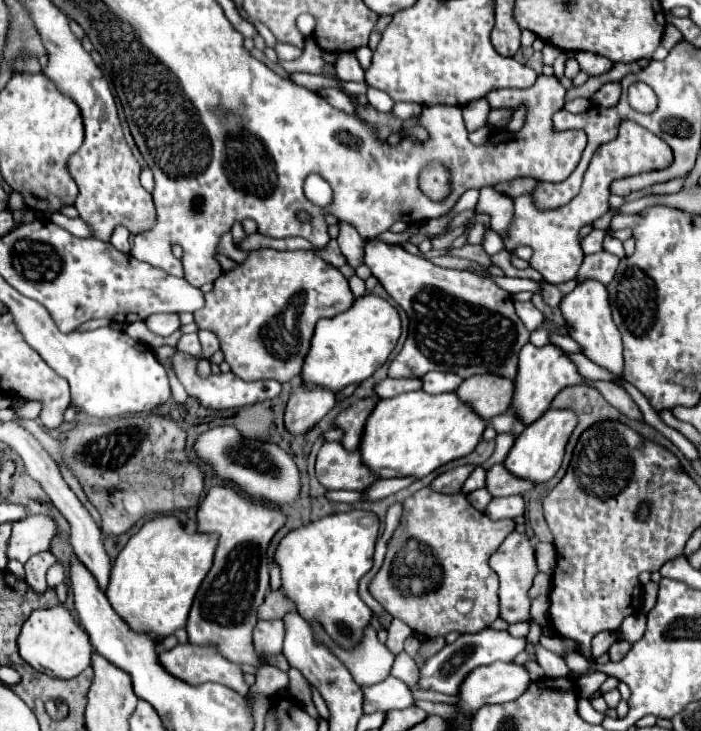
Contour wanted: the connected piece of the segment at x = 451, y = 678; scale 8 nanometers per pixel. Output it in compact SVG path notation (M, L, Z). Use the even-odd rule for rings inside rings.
M483 629L479 633L473 635L461 635L453 645L445 645L445 649L441 649L439 653L435 653L425 667L421 669L421 687L423 689L433 689L437 693L447 693L447 695L455 695L459 693L459 687L463 683L463 679L481 665L491 665L495 661L513 661L523 649L525 649L527 641L525 639L517 639L511 637L507 631L493 631L493 629Z

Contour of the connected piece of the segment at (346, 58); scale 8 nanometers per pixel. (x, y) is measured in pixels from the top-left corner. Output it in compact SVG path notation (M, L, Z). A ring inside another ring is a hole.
M339 53L337 57L337 75L341 81L363 81L363 67L359 65L355 53Z

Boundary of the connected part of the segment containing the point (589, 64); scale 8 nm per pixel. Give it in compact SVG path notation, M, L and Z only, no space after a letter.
M581 51L581 53L575 53L575 57L577 57L577 63L579 63L581 71L585 71L589 77L603 75L613 67L613 61L607 59L607 57L601 57L601 55Z

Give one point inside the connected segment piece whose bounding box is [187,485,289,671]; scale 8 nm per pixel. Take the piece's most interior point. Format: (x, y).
(224, 612)

